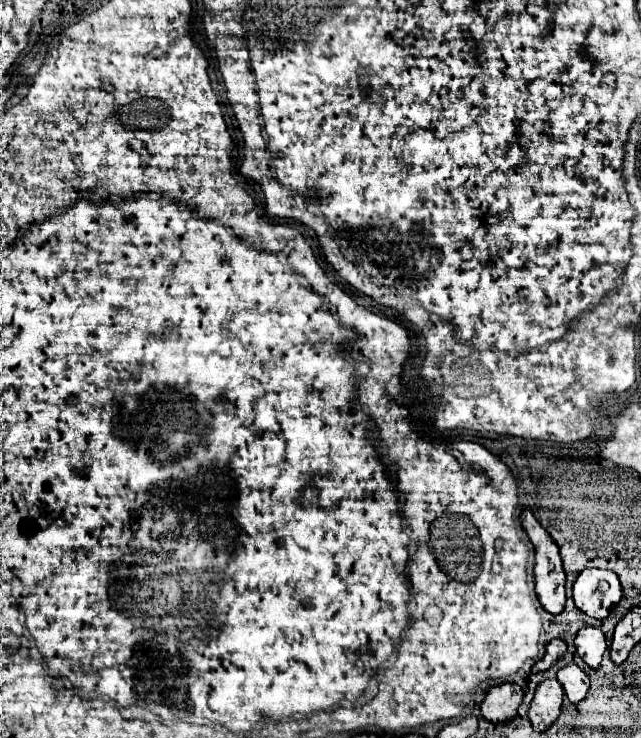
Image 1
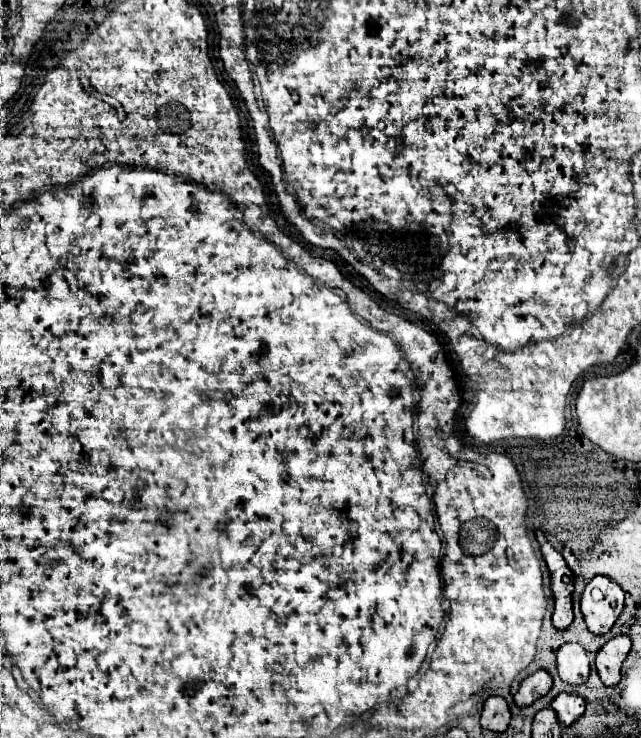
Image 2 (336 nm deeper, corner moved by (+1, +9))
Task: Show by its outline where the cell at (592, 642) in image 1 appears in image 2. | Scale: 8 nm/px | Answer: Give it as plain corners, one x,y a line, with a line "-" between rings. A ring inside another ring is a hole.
564,644
558,650
558,674
568,684
582,684
590,676
590,660
580,644

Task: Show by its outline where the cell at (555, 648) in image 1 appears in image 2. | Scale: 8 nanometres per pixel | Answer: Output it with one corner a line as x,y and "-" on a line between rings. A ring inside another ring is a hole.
536,670
528,678
520,682
518,692
514,694
514,702
518,706
530,706
540,696
544,696
552,688
552,676
548,670

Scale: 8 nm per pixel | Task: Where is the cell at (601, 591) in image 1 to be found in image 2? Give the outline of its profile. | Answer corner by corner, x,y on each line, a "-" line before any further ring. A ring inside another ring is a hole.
594,576
580,598
586,626
594,634
606,634
624,608
622,588
608,576

